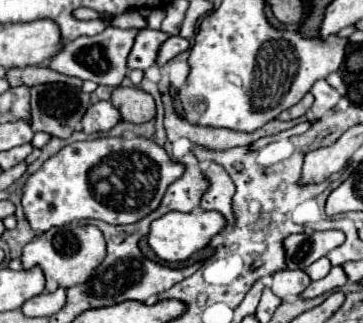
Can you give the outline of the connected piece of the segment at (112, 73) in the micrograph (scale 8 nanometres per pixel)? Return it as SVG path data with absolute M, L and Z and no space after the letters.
M107 28L97 36L79 36L73 42L67 42L63 50L47 62L51 70L57 70L67 76L77 76L81 80L93 80L97 84L105 84L111 88L117 88L123 78L127 76L127 58L133 48L133 40L137 36L137 30L121 30L121 28Z

